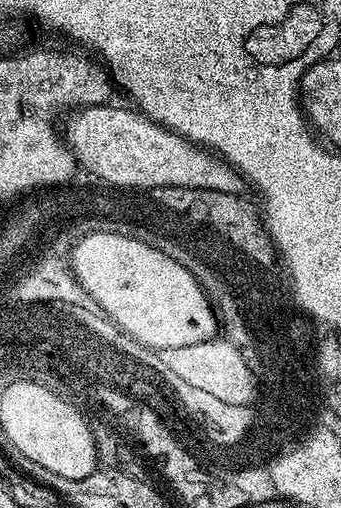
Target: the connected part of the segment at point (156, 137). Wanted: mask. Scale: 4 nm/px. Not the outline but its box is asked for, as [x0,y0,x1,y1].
[62,104,246,194]

